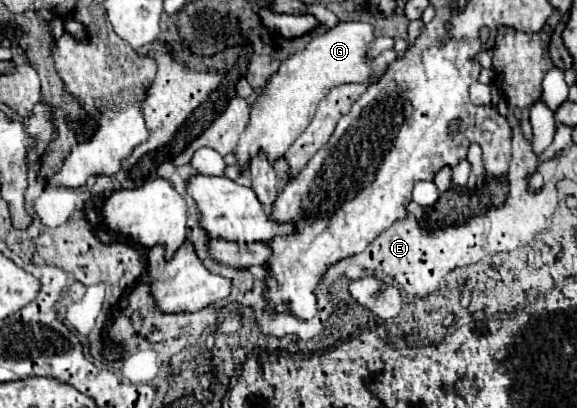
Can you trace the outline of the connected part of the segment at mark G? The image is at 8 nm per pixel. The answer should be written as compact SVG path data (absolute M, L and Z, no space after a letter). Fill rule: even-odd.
M340 22L336 28L330 28L326 34L314 36L304 50L288 56L280 64L278 72L274 72L266 80L266 84L256 90L256 100L250 104L250 122L248 122L246 130L240 134L240 140L234 148L236 166L242 172L246 172L250 160L258 152L264 152L268 162L274 162L278 156L284 156L288 152L290 144L308 128L308 124L314 118L314 112L316 112L320 98L324 98L330 92L330 88L346 84L346 82L366 82L370 76L370 64L366 58L366 50L372 42L374 42L374 30L370 24L366 24L366 22Z

